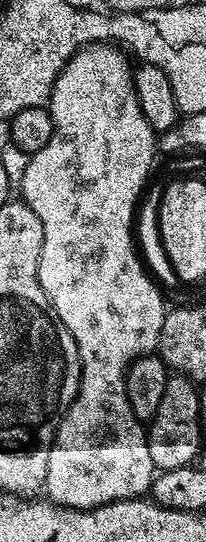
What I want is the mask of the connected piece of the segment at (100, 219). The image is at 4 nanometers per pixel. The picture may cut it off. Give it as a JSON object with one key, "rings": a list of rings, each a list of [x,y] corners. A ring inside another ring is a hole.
{"rings":[[[114,43],[83,45],[77,53],[73,53],[68,59],[68,63],[60,71],[50,92],[48,108],[52,115],[52,139],[48,139],[47,145],[40,147],[40,151],[30,154],[30,162],[27,169],[24,170],[24,179],[20,186],[21,200],[25,201],[28,207],[32,207],[32,211],[36,211],[36,215],[44,227],[44,243],[40,251],[40,267],[38,268],[40,287],[44,287],[44,295],[48,295],[50,305],[56,311],[56,315],[62,320],[64,327],[68,327],[72,339],[76,339],[76,347],[82,364],[78,394],[62,417],[62,422],[58,424],[52,451],[48,455],[48,475],[44,490],[45,496],[49,500],[53,501],[55,505],[63,505],[66,509],[95,509],[104,507],[113,501],[133,501],[151,492],[156,476],[152,454],[148,452],[147,430],[144,428],[143,422],[138,421],[136,415],[132,415],[132,407],[128,403],[126,394],[126,373],[130,369],[130,364],[137,357],[153,354],[157,350],[160,343],[160,331],[164,327],[164,319],[168,312],[168,305],[162,302],[163,290],[158,281],[148,272],[139,250],[136,248],[136,210],[139,208],[144,190],[151,180],[150,168],[154,165],[154,153],[156,154],[156,134],[154,128],[148,123],[148,119],[144,119],[144,111],[140,111],[140,99],[136,95],[134,86],[134,69],[129,60],[131,61],[131,58]]]}

